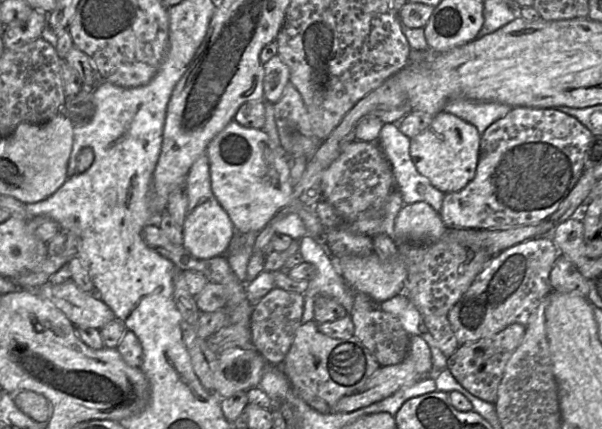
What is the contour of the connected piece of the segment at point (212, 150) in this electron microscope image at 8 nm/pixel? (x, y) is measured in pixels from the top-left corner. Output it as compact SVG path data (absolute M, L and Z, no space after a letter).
M233 120L208 144L206 154L210 164L212 191L229 215L236 232L259 233L280 210L287 207L293 192L288 155L281 146L277 147L270 140L263 129L247 128Z

